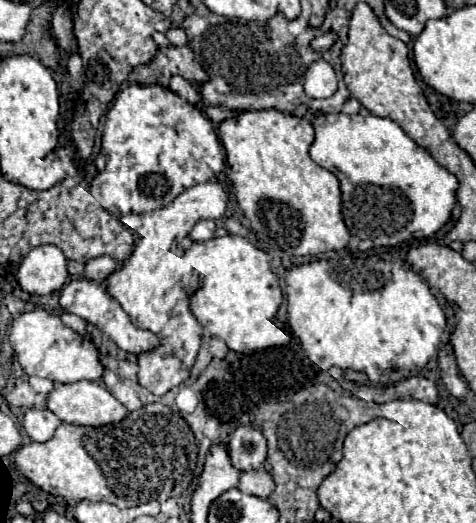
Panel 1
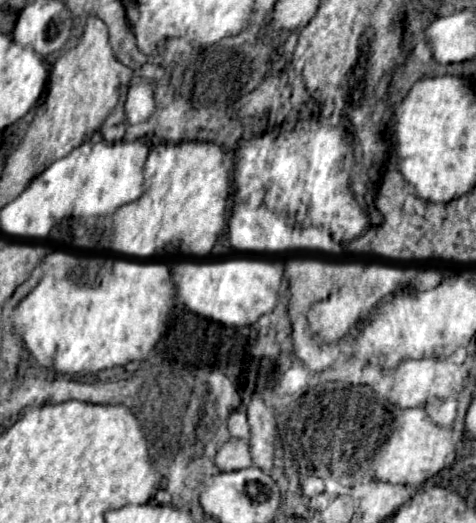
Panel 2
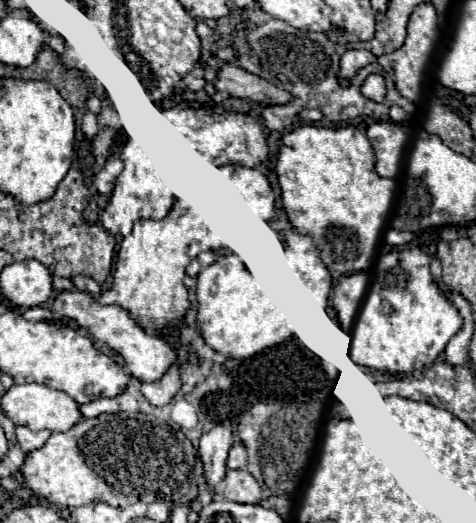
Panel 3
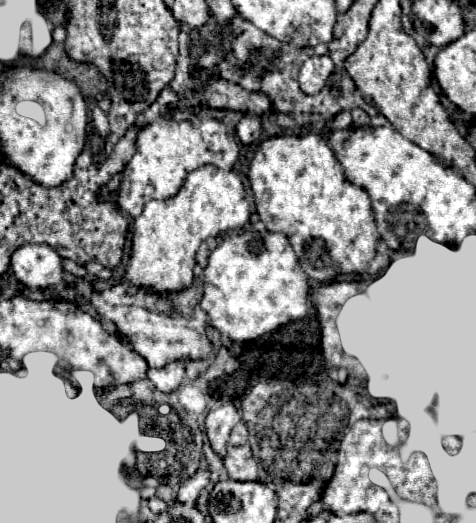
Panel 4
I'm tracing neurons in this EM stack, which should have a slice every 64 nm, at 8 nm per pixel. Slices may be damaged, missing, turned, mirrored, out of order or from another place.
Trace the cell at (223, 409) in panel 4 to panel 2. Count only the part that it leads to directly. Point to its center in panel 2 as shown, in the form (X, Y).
(261, 418)

